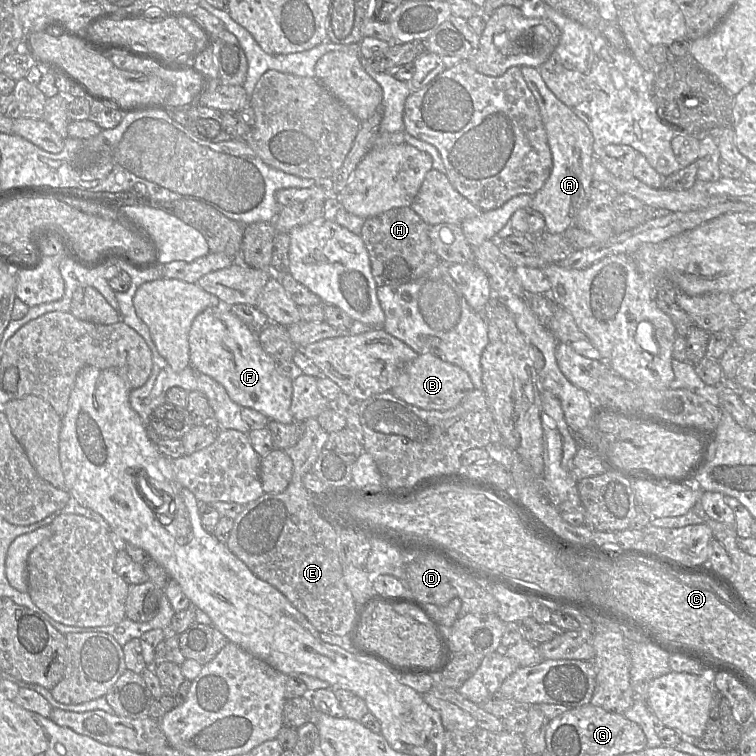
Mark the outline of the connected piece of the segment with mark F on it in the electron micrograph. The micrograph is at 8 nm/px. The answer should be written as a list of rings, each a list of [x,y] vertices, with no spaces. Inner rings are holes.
[[[220,303],[198,314],[188,344],[191,366],[223,385],[235,403],[255,409],[270,420],[284,424],[294,421],[290,411],[292,380],[279,373],[276,361],[263,350],[257,335],[231,312],[230,306]]]

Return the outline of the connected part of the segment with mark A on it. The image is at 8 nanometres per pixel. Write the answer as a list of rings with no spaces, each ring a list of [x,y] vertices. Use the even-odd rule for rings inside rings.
[[[522,66],[520,69],[539,106],[552,154],[551,173],[543,187],[532,196],[530,207],[543,215],[547,232],[563,233],[575,224],[578,212],[590,198],[590,185],[593,181],[593,136],[587,125],[547,87],[537,68]]]

